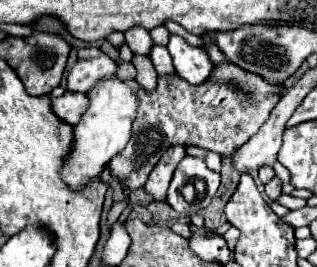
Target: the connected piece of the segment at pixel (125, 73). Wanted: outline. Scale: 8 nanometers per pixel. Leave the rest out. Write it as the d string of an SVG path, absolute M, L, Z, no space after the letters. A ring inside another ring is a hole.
M119 61L115 73L117 73L117 77L121 77L121 81L135 79L135 67L133 67L133 63L127 63L127 61Z

